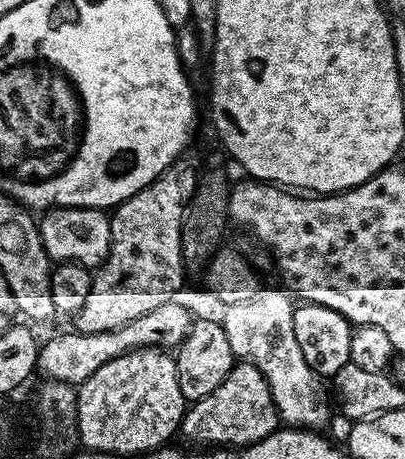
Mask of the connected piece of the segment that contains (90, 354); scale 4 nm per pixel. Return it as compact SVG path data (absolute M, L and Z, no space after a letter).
M170 300L148 315L134 319L132 323L124 327L113 329L108 332L79 333L69 331L54 336L41 344L38 352L40 371L45 378L52 381L64 382L75 387L91 377L97 369L108 361L122 356L130 351L146 347L178 347L185 339L191 324L192 316L189 311L177 300Z

